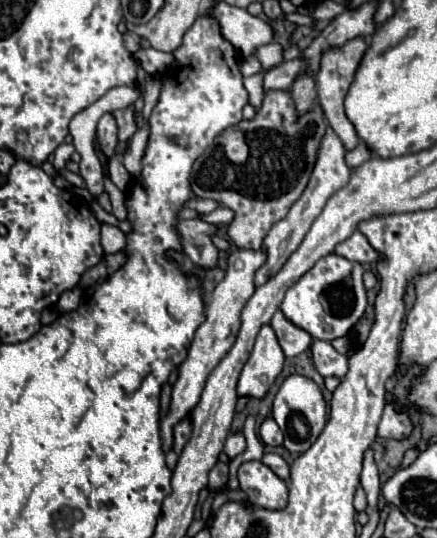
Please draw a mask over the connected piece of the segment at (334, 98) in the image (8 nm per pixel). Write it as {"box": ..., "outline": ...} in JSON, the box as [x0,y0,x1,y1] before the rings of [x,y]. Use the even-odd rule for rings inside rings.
{"box":[317,38,367,150],"outline":[[[355,38],[355,40],[347,42],[341,48],[327,50],[327,54],[323,54],[323,58],[321,58],[321,70],[317,74],[317,100],[319,100],[319,106],[323,108],[325,118],[329,120],[329,126],[333,128],[333,132],[341,138],[345,150],[353,150],[357,146],[357,142],[359,142],[355,126],[345,116],[343,100],[347,96],[347,90],[349,90],[349,86],[353,82],[353,76],[355,76],[355,72],[359,68],[359,62],[361,62],[365,50],[367,50],[367,44],[365,44],[363,38]]]}

